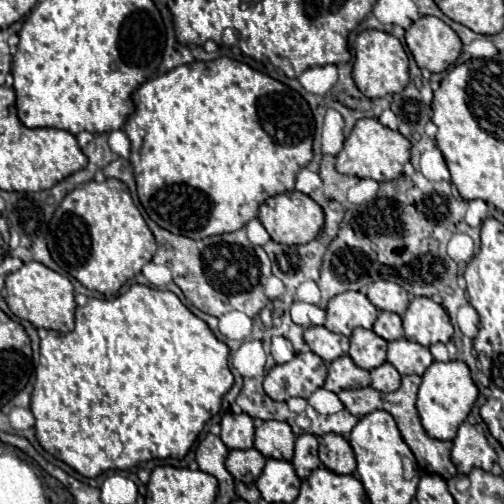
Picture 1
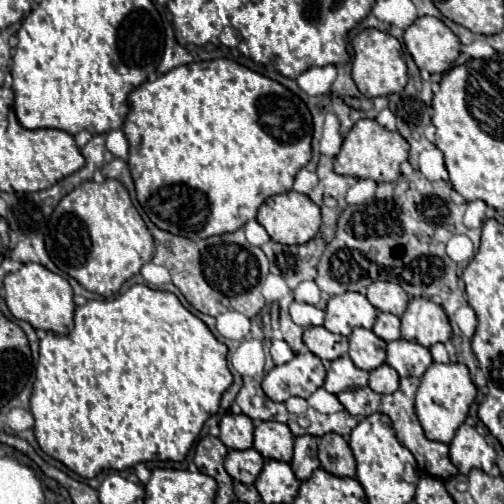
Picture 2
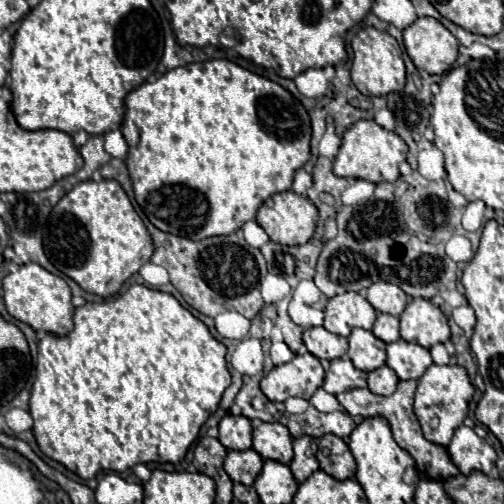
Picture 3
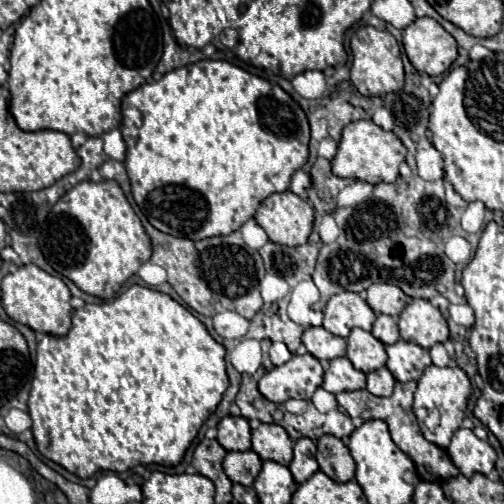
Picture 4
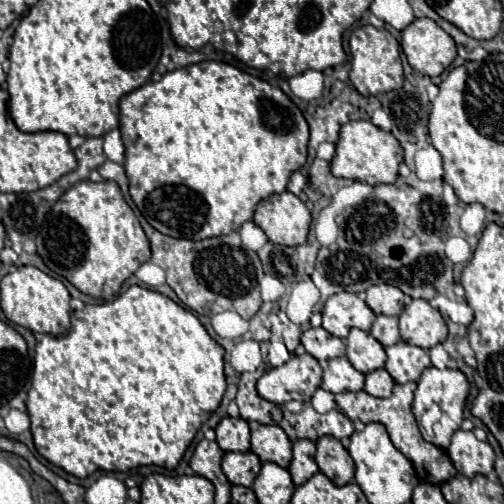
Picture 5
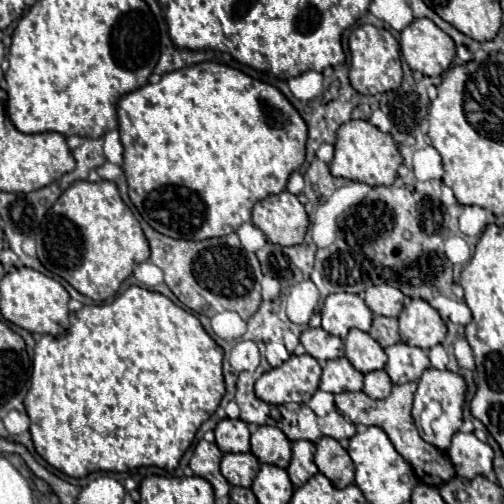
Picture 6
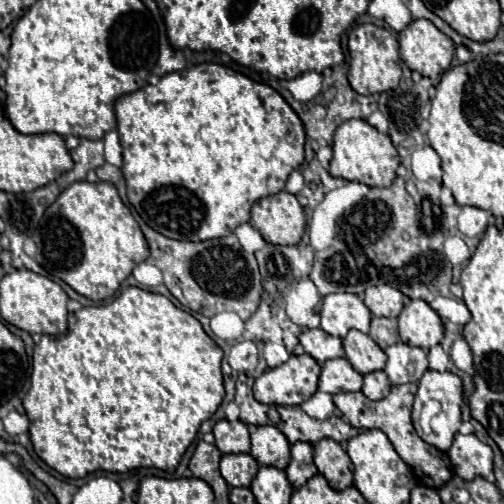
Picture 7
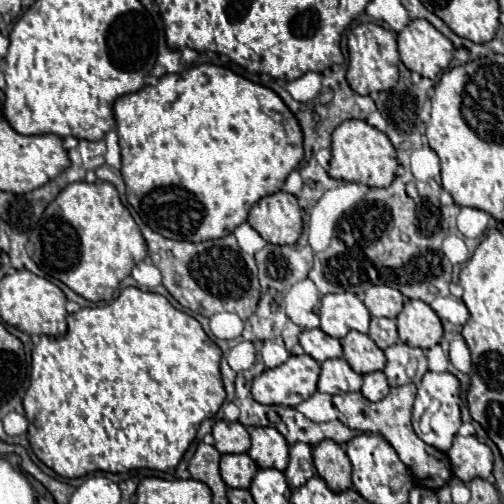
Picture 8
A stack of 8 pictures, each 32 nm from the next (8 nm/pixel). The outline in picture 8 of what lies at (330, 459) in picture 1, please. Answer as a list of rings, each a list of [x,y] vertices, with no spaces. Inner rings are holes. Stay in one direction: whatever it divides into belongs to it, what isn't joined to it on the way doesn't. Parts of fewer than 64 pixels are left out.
[[[322,440],[314,446],[314,466],[334,492],[348,490],[352,486],[352,464],[348,454],[334,440]]]

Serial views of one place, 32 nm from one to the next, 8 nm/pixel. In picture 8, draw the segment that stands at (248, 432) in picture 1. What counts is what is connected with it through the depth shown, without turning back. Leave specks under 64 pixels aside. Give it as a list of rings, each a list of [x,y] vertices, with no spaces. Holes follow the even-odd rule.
[[[218,420],[212,428],[212,436],[216,440],[214,446],[218,448],[220,454],[240,454],[240,452],[248,452],[250,448],[248,430],[240,422]]]

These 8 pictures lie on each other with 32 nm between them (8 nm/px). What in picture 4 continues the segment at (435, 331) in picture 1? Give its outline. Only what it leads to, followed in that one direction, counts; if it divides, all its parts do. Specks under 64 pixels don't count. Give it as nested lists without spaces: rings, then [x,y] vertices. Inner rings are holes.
[[[410,300],[400,314],[400,336],[406,342],[432,348],[438,342],[446,342],[450,332],[446,318],[428,300]]]

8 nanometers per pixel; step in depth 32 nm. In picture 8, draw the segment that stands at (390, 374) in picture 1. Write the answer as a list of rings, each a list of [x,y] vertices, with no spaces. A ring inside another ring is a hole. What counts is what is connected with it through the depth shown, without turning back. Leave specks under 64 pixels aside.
[[[370,372],[370,374],[366,374],[360,392],[362,392],[368,400],[372,400],[372,402],[382,400],[382,398],[390,392],[390,386],[388,386],[388,380],[386,380],[384,372]]]

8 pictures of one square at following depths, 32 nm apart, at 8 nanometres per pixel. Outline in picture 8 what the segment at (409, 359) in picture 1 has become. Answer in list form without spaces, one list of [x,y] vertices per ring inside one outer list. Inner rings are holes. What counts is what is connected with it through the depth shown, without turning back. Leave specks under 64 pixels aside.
[[[396,342],[394,346],[388,346],[384,350],[388,362],[384,368],[384,374],[388,378],[390,386],[402,386],[402,384],[418,384],[424,372],[428,370],[426,356],[420,348],[412,348],[404,342]]]

